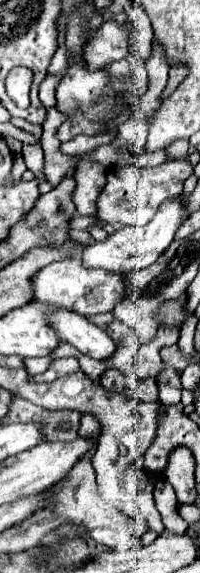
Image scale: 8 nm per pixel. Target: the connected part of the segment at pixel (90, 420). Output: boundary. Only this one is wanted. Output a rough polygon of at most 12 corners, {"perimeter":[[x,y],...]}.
{"perimeter":[[82,414],[78,436],[98,440],[100,426],[94,416]]}

